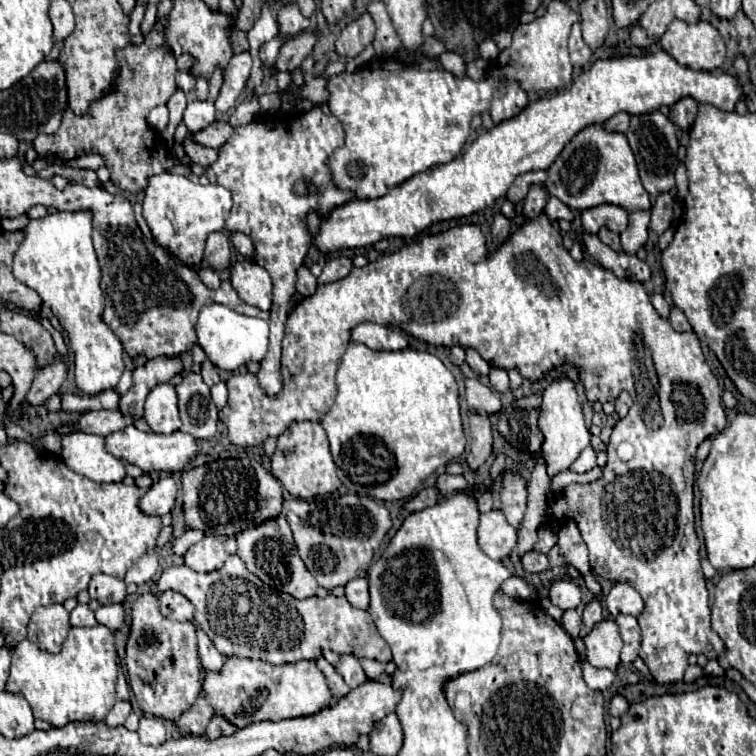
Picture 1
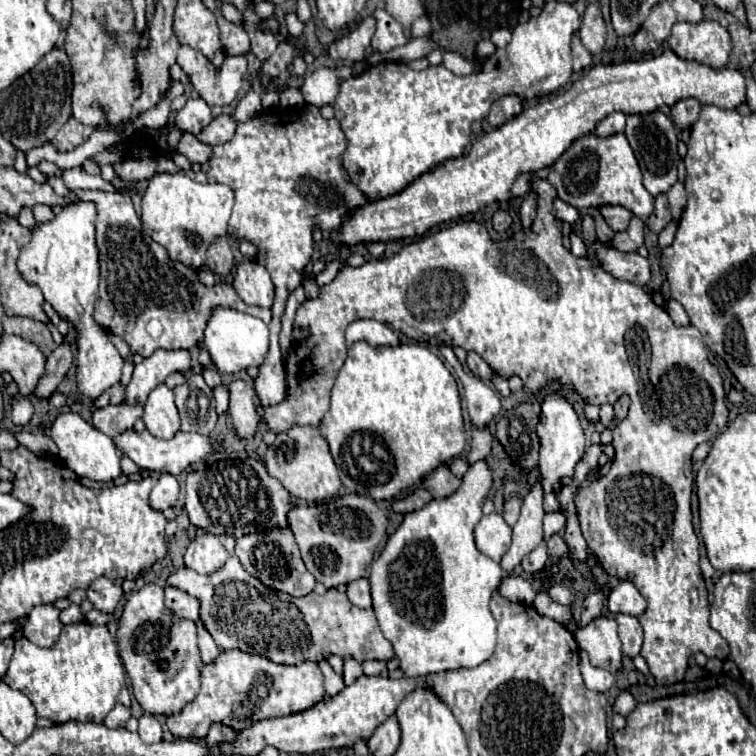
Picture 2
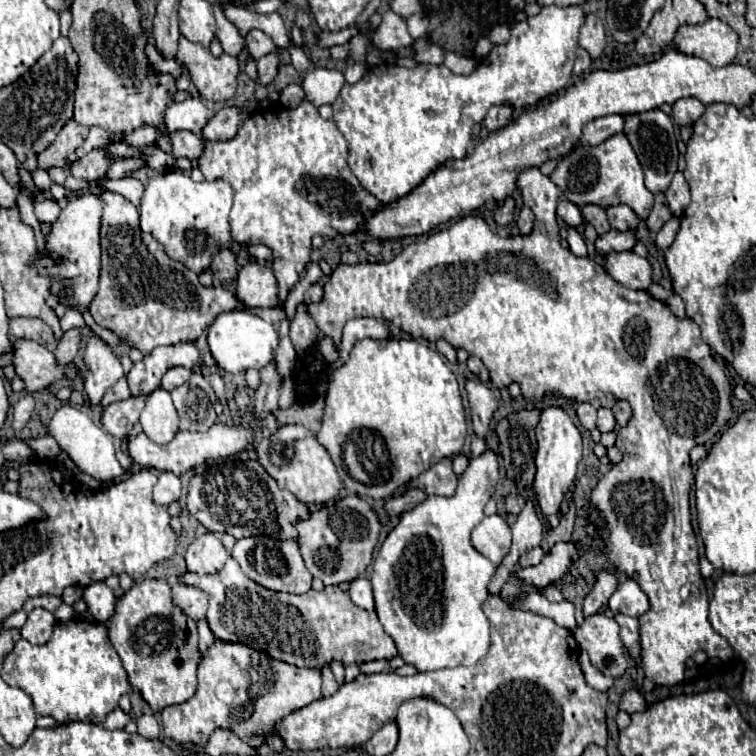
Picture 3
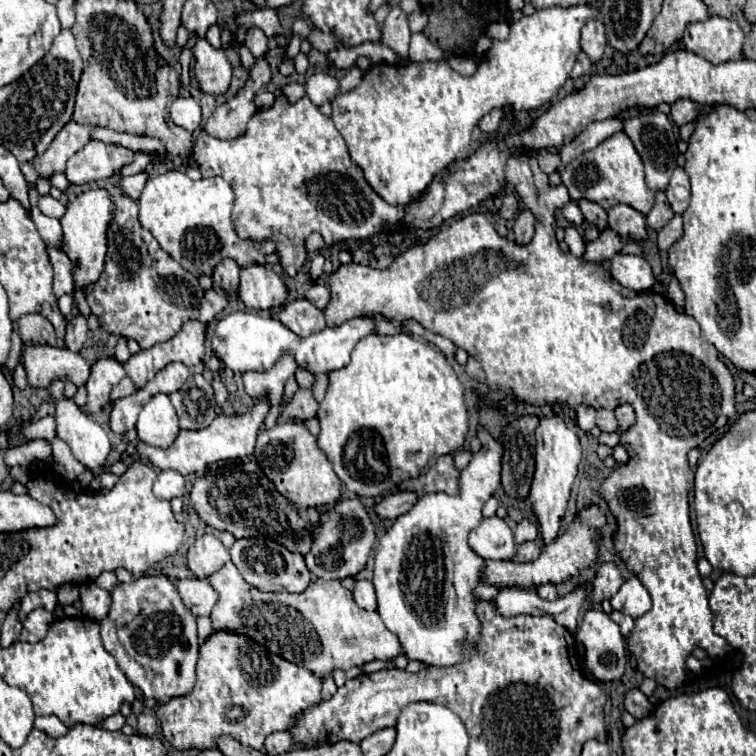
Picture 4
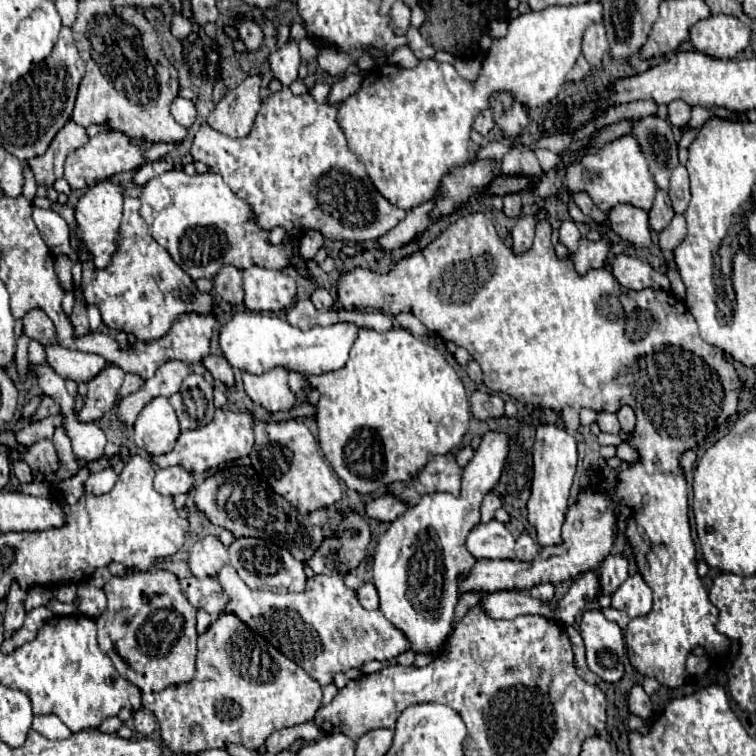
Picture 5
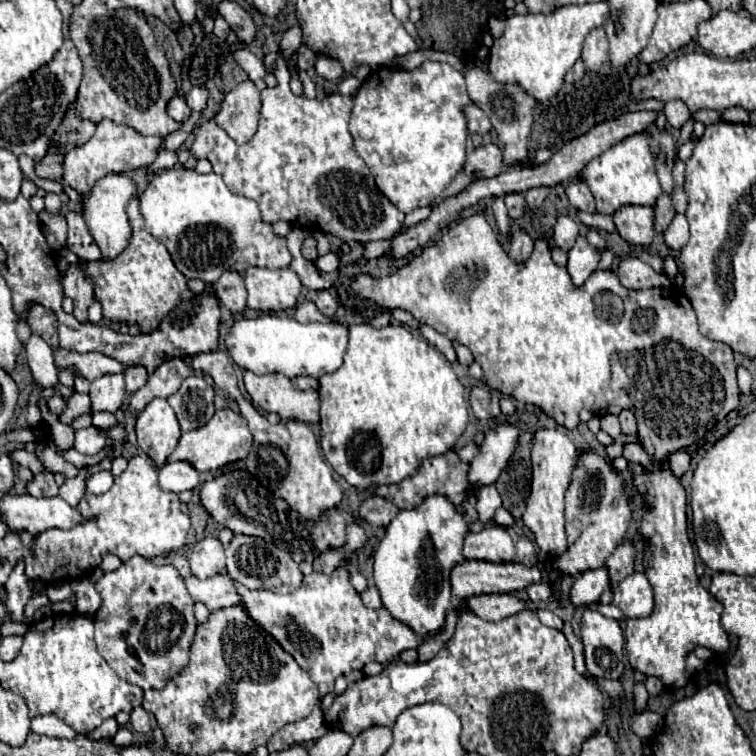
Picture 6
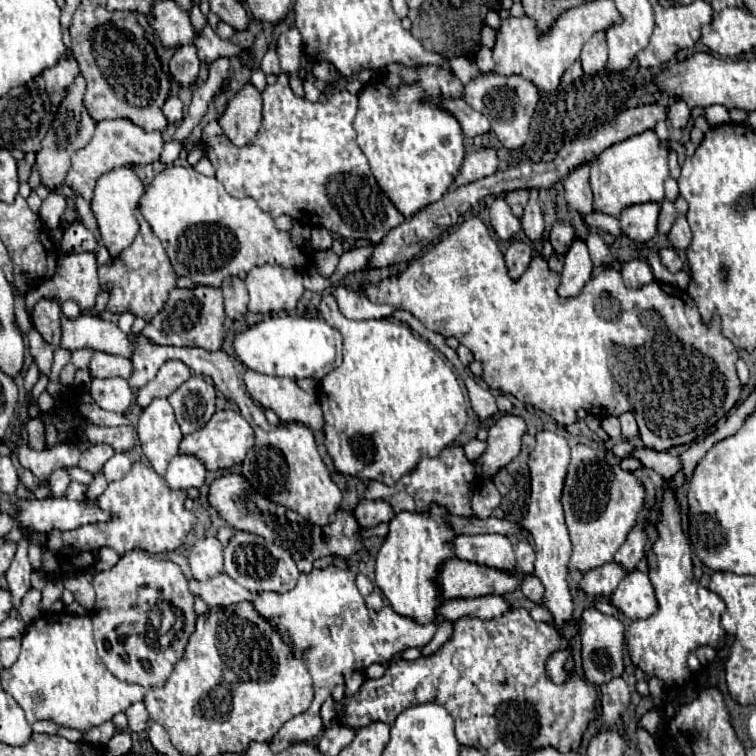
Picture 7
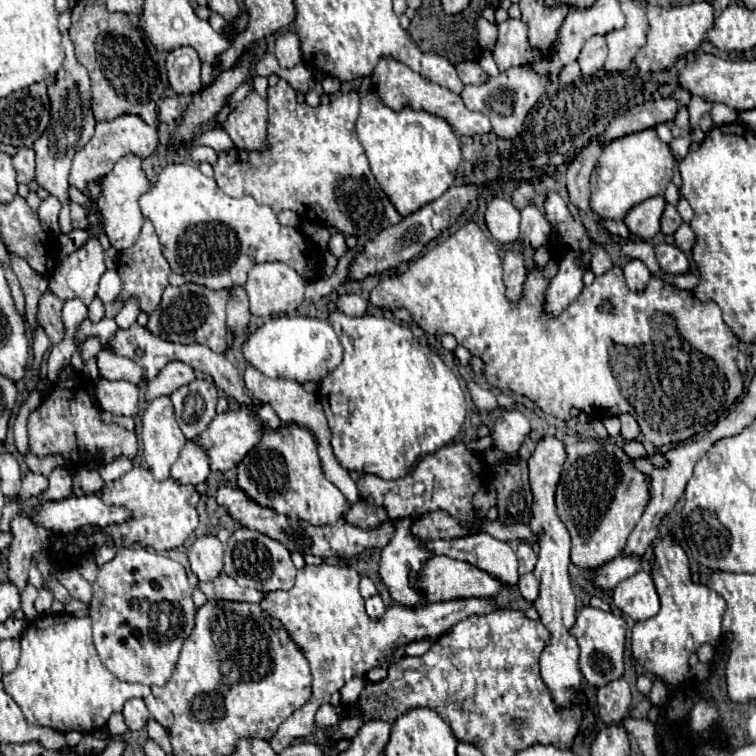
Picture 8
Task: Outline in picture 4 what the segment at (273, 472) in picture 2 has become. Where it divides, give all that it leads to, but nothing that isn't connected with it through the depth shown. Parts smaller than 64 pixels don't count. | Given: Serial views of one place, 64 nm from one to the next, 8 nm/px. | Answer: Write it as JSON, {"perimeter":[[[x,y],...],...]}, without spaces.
{"perimeter":[[[290,420],[268,430],[260,430],[254,456],[266,478],[272,480],[272,484],[276,486],[276,490],[298,508],[316,508],[340,500],[342,482],[304,422]]]}

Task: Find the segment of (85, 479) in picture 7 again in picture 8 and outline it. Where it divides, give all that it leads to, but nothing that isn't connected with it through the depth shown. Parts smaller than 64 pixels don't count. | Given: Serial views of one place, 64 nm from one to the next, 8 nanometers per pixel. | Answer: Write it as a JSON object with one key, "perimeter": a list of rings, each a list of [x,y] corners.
{"perimeter":[[[80,468],[74,476],[72,476],[74,484],[80,486],[86,494],[102,494],[102,490],[106,488],[106,482],[102,480],[102,476],[98,474],[98,470],[88,470],[88,468]]]}

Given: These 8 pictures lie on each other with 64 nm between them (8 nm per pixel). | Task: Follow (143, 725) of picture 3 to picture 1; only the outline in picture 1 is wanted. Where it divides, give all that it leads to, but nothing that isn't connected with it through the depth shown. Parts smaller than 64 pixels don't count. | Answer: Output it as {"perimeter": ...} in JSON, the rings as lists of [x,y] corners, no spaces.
{"perimeter":[[[140,718],[140,726],[138,726],[138,736],[142,744],[150,744],[150,746],[160,746],[166,740],[166,730],[162,726],[162,722],[158,718]]]}

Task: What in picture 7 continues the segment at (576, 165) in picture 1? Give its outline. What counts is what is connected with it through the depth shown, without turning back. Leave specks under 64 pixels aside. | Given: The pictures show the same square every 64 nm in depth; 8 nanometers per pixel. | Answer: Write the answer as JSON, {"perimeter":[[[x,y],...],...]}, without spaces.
{"perimeter":[[[646,130],[638,136],[612,144],[592,162],[590,184],[594,194],[594,210],[618,218],[626,206],[660,202],[664,200],[664,180],[668,176],[668,148],[662,146],[654,130]]]}

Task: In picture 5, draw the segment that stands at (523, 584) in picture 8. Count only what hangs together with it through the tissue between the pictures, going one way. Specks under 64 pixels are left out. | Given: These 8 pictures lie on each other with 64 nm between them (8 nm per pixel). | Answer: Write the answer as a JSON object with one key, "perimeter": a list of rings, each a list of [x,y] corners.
{"perimeter":[[[538,584],[538,586],[530,588],[530,594],[532,594],[532,598],[536,598],[536,600],[548,602],[548,600],[552,600],[552,596],[554,596],[554,586],[552,586],[552,584]]]}

